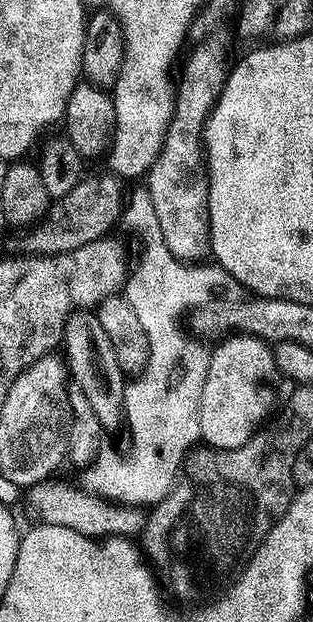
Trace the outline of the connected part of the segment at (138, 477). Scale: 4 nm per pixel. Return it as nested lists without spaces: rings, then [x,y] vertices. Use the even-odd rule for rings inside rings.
[[[141,186],[130,198],[128,195],[123,211],[124,224],[133,230],[149,230],[141,255],[134,266],[132,263],[123,287],[132,299],[131,309],[145,320],[149,345],[145,367],[123,386],[123,422],[126,427],[129,425],[129,451],[122,462],[117,462],[116,448],[102,445],[97,459],[80,471],[79,482],[85,494],[128,508],[152,508],[165,501],[178,481],[189,451],[202,441],[201,401],[211,350],[185,325],[192,318],[230,317],[247,300],[247,292],[226,270],[175,257],[156,230],[157,219],[147,216],[153,208],[149,190]],[[208,294],[214,299],[201,302]],[[180,362],[185,362],[185,370],[173,370]]]

